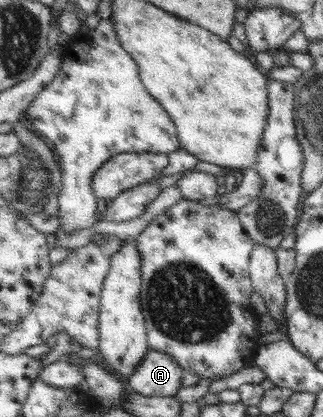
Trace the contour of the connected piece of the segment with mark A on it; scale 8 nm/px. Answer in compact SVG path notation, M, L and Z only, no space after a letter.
M149 348L144 362L126 381L129 389L145 396L177 397L185 369L174 356Z

